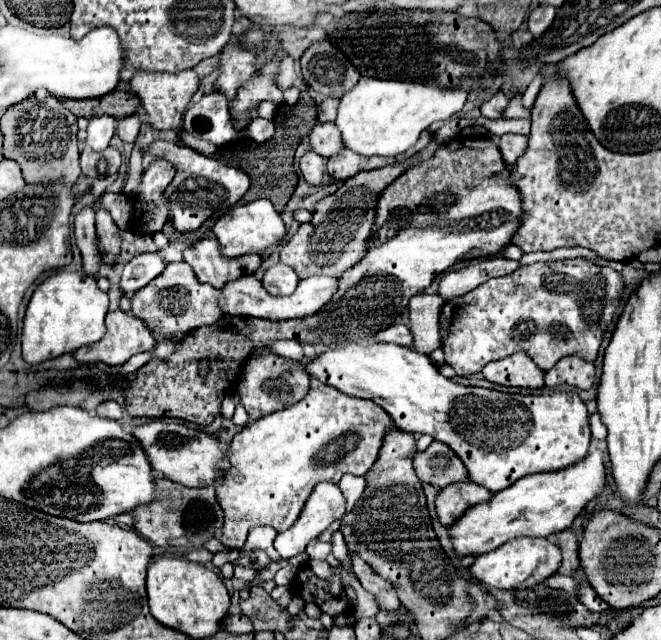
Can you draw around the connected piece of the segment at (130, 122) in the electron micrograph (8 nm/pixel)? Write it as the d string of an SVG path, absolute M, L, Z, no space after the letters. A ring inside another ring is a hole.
M138 114L136 116L128 116L124 120L118 120L118 136L120 136L122 142L134 144L134 140L138 136L138 130L140 130L140 118L138 118Z

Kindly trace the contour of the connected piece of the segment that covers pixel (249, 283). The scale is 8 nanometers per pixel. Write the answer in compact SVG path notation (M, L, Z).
M246 276L246 278L232 280L222 288L220 306L224 308L226 314L256 316L256 318L268 318L268 320L304 318L304 316L312 316L312 314L320 312L320 308L324 308L324 304L328 304L328 300L332 300L332 296L336 294L338 282L340 280L334 278L334 276L310 276L310 278L300 280L300 286L296 288L294 294L290 294L290 296L270 296L264 290L262 282L258 282L254 276Z

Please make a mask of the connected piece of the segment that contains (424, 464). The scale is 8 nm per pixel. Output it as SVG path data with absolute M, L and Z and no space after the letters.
M436 440L424 452L414 456L414 470L422 482L428 482L438 490L446 488L448 484L468 480L462 460L452 452L452 448Z

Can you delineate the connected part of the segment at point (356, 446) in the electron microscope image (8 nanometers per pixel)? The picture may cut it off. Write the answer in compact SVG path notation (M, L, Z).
M312 378L310 392L294 406L278 410L274 414L268 414L256 422L250 422L248 426L238 432L230 446L228 446L228 460L230 468L226 470L224 482L218 488L220 506L224 510L224 526L220 542L228 548L242 548L246 542L246 536L252 526L272 526L278 532L288 530L304 510L304 504L308 496L312 494L314 486L322 480L338 484L344 474L364 476L376 462L384 436L396 430L394 420L390 420L388 412L380 408L372 400L344 396L336 388Z

